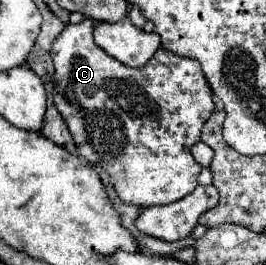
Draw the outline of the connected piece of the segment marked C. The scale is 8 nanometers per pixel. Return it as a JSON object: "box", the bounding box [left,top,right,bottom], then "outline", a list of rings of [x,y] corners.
{"box":[51,19,213,209],"outline":[[[83,19],[77,25],[67,25],[53,41],[51,49],[55,63],[53,103],[73,135],[77,153],[111,177],[113,189],[127,205],[145,209],[179,201],[199,185],[197,179],[201,165],[193,159],[191,147],[199,143],[203,123],[213,113],[213,93],[207,85],[205,75],[201,73],[199,61],[177,57],[161,45],[157,49],[157,55],[153,55],[147,65],[141,69],[129,69],[95,45],[93,25],[93,19]]]}

